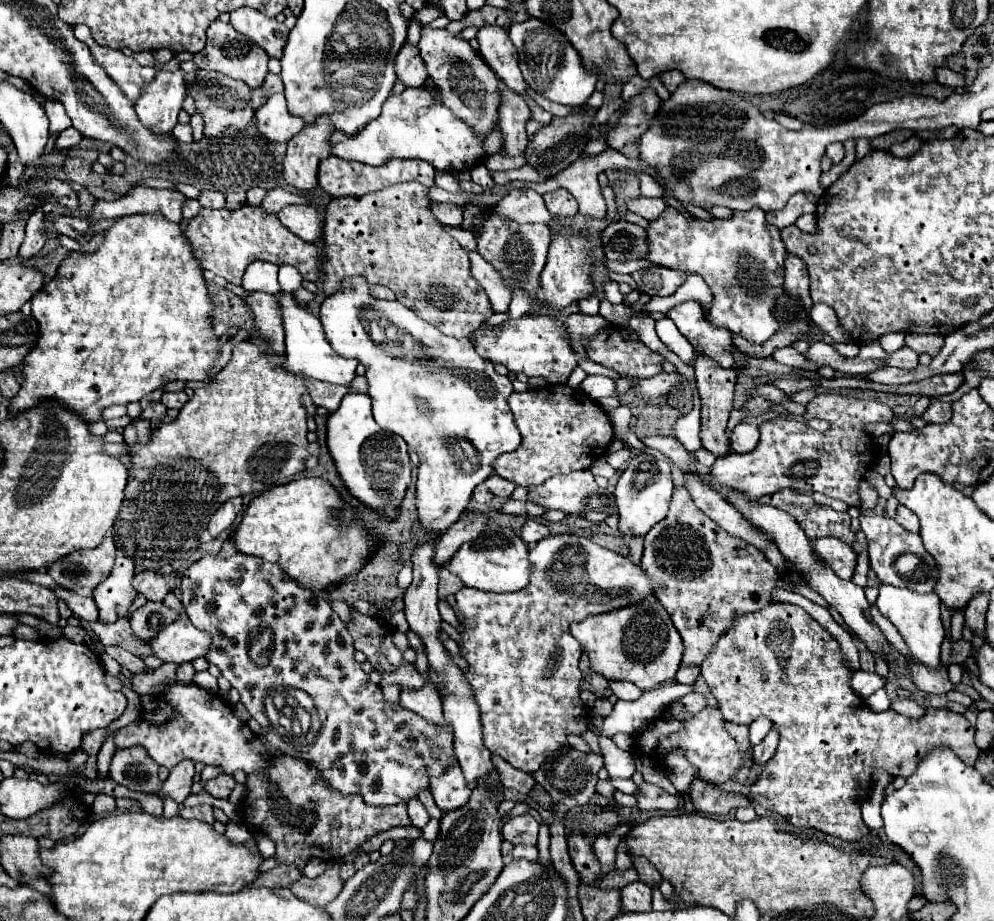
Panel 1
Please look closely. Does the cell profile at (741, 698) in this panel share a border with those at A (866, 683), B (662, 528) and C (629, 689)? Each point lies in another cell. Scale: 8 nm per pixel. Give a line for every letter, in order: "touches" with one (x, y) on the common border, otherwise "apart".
A: touches (853, 690)
B: touches (730, 627)
C: apart

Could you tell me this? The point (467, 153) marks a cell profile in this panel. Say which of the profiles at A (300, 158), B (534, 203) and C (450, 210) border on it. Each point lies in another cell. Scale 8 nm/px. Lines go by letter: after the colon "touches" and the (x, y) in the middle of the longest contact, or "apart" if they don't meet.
A: touches (330, 141)
B: apart
C: apart

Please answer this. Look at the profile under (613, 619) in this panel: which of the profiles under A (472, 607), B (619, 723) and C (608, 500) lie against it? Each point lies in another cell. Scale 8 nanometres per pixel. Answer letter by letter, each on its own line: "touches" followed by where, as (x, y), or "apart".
A: touches (598, 615)
B: touches (656, 687)
C: apart

